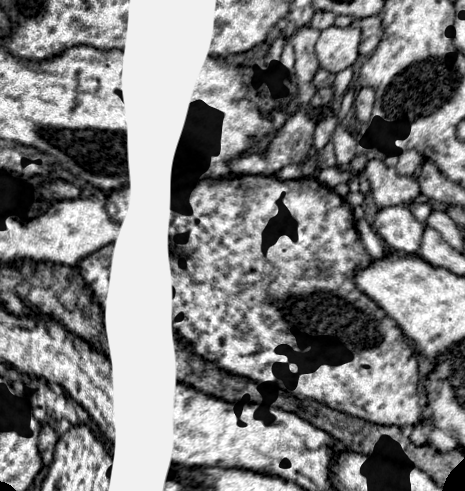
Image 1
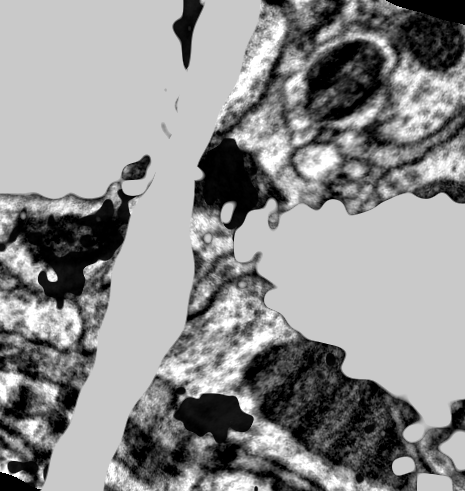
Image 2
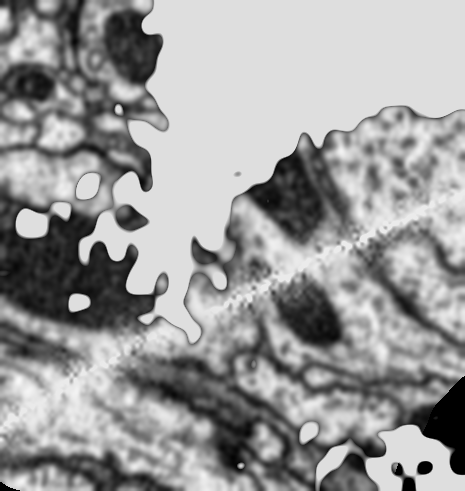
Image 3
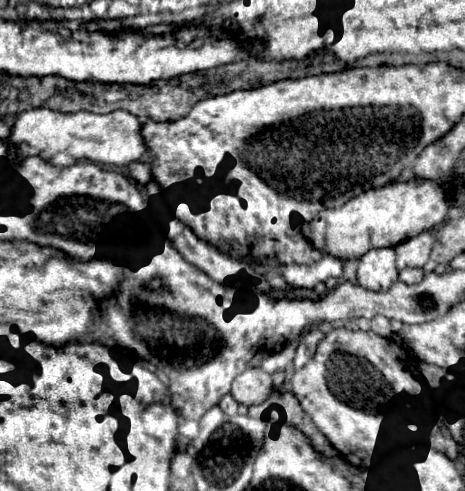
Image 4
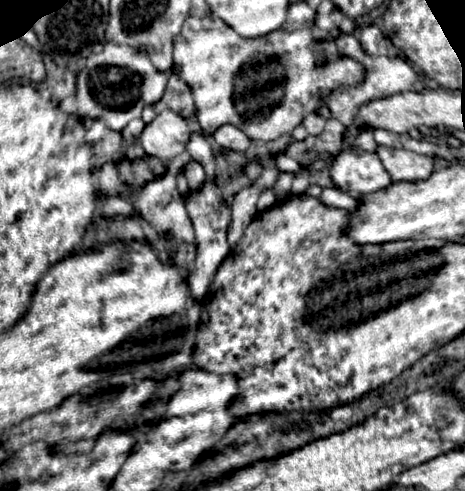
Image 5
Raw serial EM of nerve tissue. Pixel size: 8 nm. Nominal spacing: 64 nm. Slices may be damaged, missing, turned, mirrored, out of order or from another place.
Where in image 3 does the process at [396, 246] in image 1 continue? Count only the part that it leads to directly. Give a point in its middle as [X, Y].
[60, 133]

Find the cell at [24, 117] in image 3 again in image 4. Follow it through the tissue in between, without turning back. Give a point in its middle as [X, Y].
[411, 277]

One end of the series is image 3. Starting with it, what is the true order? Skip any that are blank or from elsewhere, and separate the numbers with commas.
3, 2, 4, 5, 1

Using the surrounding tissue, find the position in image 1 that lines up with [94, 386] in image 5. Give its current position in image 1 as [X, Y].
[26, 143]

